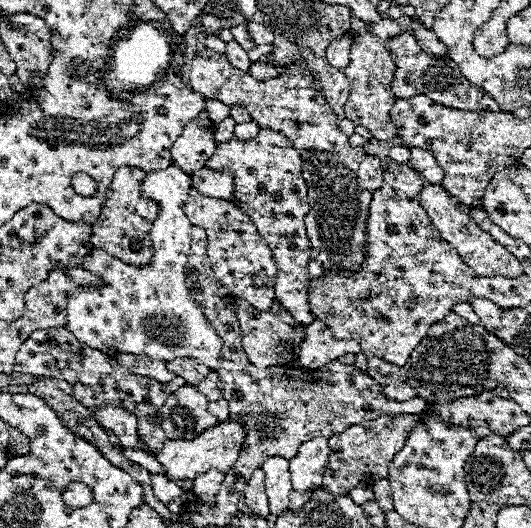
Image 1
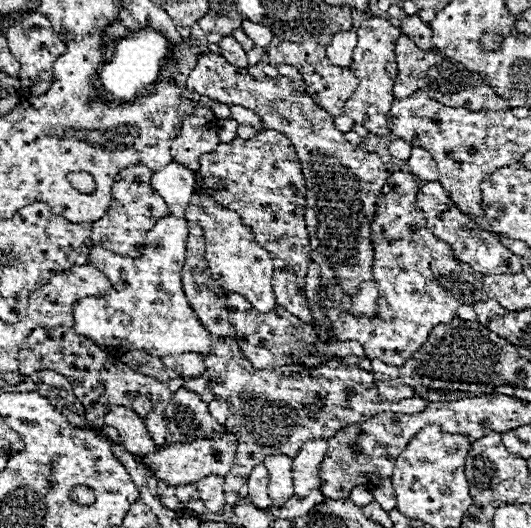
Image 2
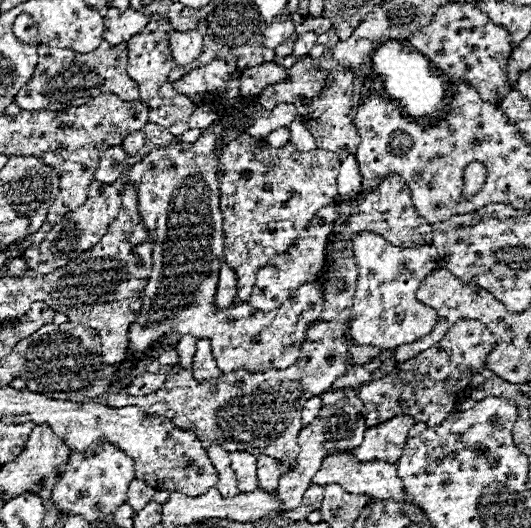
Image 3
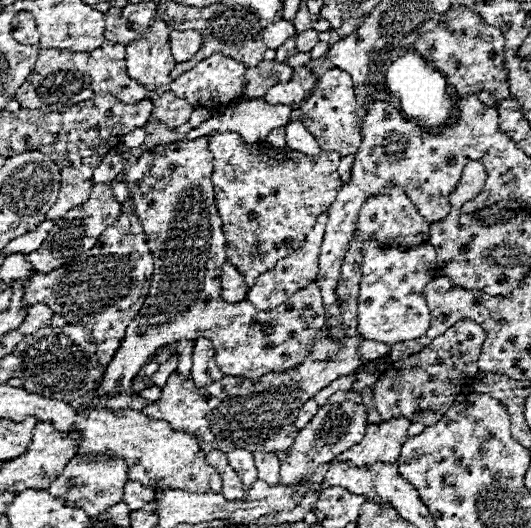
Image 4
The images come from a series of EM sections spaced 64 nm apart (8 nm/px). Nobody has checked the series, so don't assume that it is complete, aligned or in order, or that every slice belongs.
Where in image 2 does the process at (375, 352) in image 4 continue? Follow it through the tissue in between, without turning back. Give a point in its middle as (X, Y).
(190, 366)

